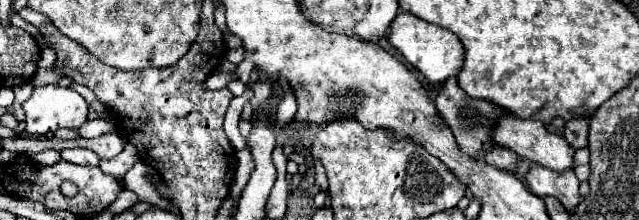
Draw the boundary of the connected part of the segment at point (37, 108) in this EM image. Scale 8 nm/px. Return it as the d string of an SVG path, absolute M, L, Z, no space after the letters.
M59 85L33 89L23 111L29 135L47 135L61 127L79 129L87 121L87 101L77 91Z

